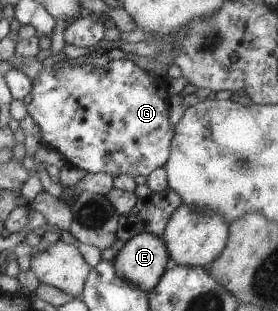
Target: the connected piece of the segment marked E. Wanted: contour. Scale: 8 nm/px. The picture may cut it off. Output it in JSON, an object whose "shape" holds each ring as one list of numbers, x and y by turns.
{"shape":[[139,233,124,242,112,265,122,279,149,292,170,265,170,258,161,238]]}

